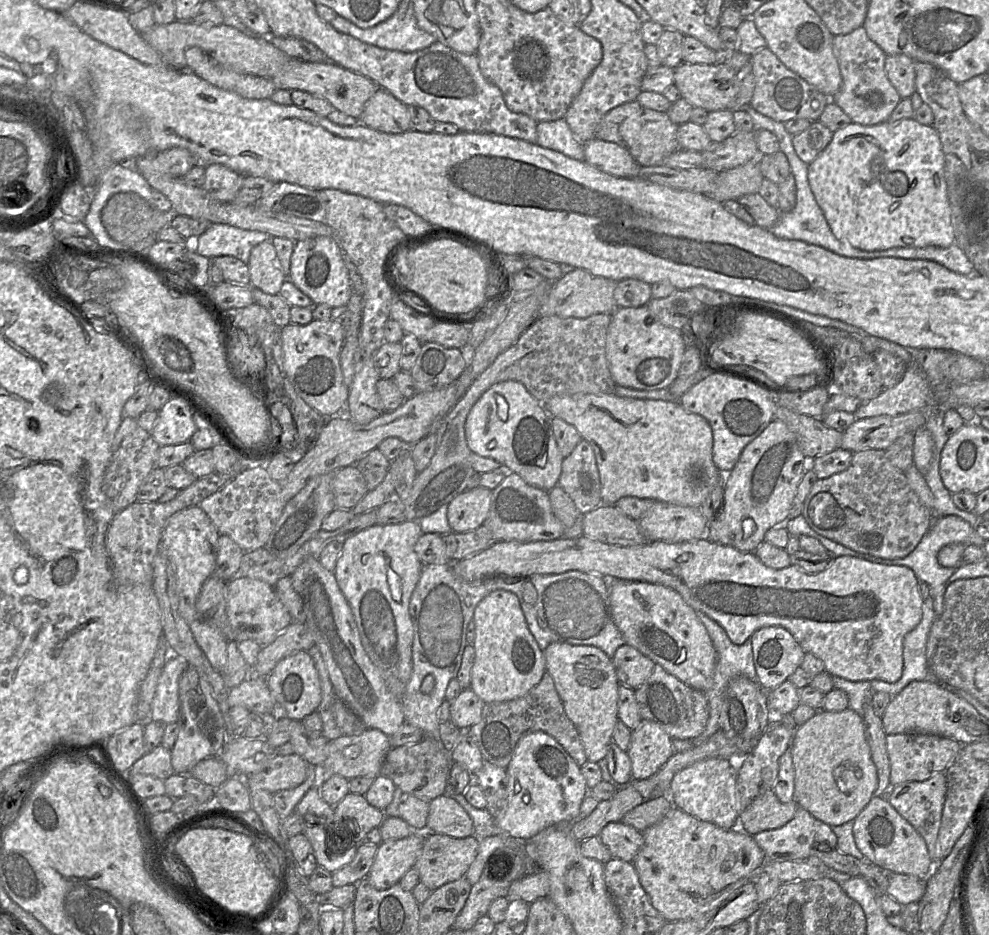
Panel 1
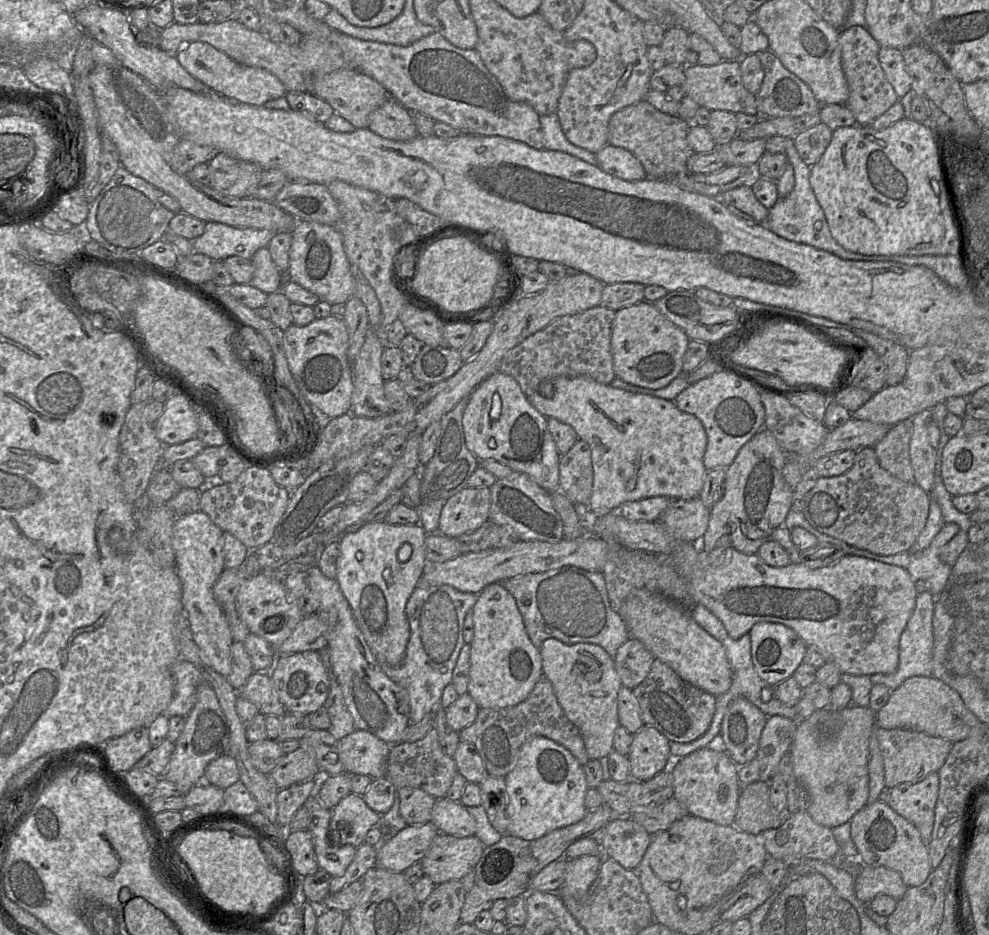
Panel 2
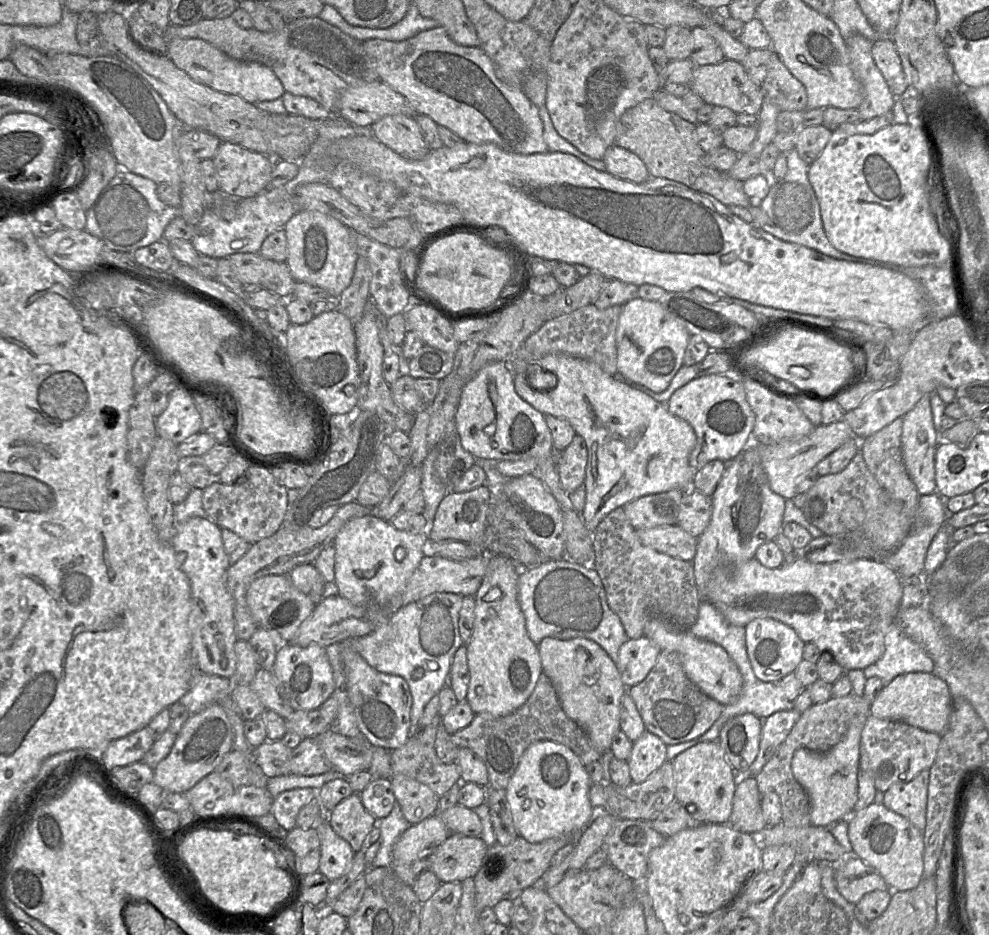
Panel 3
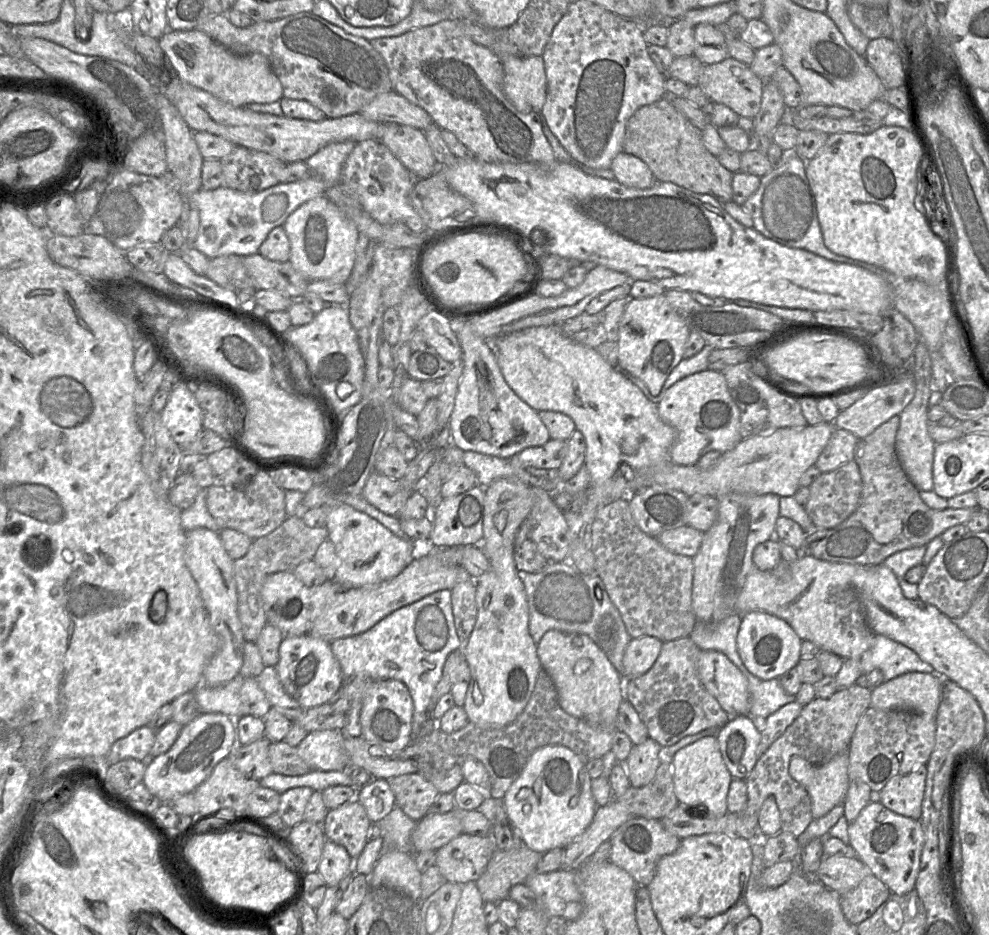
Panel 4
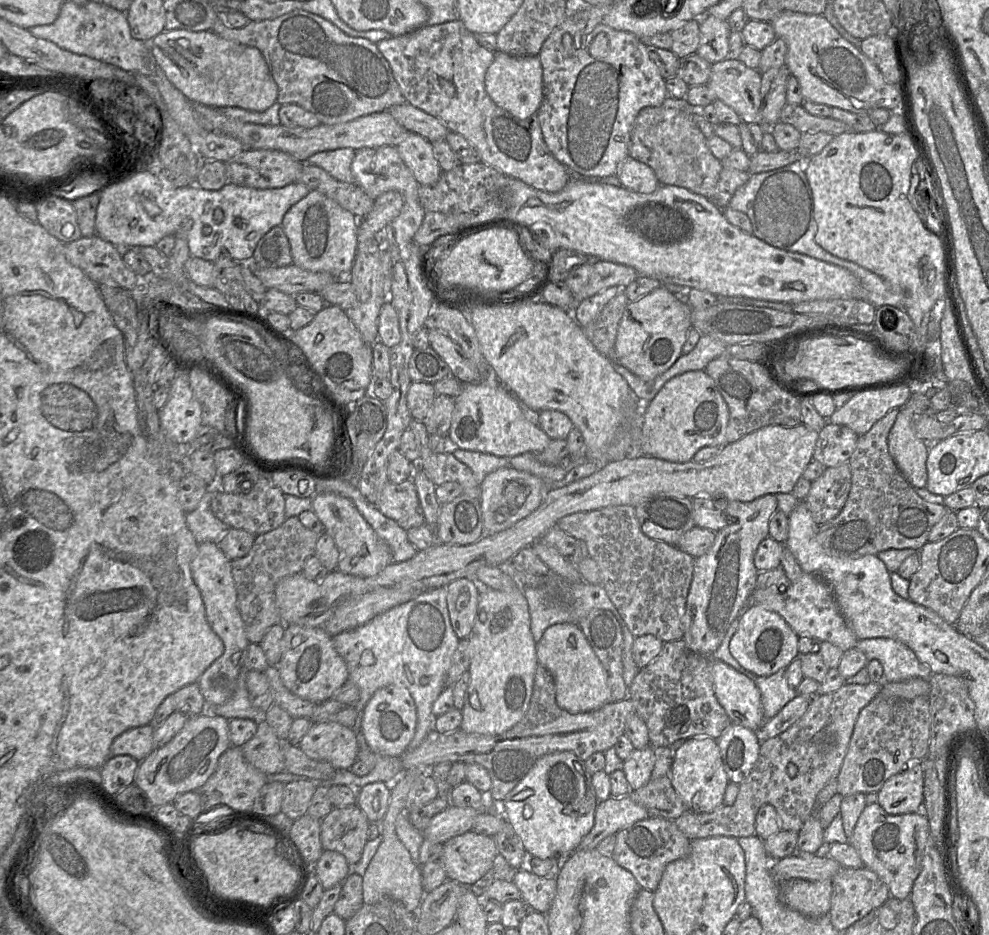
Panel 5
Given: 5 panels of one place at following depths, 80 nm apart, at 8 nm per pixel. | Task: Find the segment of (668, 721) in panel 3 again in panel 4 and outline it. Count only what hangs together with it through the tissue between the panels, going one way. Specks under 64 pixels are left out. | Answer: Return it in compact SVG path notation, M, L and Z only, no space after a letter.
M690 637L665 642L654 665L634 679L622 677L623 699L627 699L647 727L648 735L663 748L710 728L721 729L730 716L705 689L697 673L699 647Z

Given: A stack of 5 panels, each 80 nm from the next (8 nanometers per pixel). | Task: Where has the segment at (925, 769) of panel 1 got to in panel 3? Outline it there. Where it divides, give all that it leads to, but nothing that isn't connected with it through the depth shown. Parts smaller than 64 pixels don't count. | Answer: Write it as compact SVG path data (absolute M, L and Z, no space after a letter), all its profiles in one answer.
M869 715L861 734L860 769L873 778L877 790L885 792L894 783L909 782L933 765L941 735L902 721Z

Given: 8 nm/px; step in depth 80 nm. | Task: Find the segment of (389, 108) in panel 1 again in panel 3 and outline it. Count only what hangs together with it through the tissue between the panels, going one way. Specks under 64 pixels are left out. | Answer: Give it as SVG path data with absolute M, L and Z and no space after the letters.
M384 116L370 127L370 133L376 140L409 160L422 160L430 152L413 116Z

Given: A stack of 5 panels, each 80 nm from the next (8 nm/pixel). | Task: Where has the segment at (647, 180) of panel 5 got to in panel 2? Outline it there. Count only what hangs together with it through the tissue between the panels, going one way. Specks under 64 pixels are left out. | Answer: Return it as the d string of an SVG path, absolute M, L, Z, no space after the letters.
M607 144L595 156L600 169L621 180L634 182L647 178L641 162L624 148Z

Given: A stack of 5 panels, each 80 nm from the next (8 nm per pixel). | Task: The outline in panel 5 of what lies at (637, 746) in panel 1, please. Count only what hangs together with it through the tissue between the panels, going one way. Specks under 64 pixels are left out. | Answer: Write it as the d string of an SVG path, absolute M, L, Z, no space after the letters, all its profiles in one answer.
M651 745L643 749L634 749L630 756L624 760L621 769L631 791L640 789L649 782L654 764L655 754Z

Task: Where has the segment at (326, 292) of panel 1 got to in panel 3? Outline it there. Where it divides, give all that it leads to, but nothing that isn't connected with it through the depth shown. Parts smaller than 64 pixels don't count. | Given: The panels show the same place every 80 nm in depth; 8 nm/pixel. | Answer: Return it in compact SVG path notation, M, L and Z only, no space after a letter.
M301 211L283 228L288 244L286 263L297 282L320 287L338 299L350 285L358 258L356 233L337 219L318 211Z

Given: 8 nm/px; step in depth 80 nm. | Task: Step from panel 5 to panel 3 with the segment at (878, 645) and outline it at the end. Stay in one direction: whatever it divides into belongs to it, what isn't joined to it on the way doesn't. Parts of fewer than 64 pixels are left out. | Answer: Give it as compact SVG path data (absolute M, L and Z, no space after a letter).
M896 618L884 637L885 650L880 659L863 670L848 670L846 676L852 684L852 692L863 696L868 678L879 677L884 686L895 677L910 672L932 673L934 662L925 650L911 640L896 624Z

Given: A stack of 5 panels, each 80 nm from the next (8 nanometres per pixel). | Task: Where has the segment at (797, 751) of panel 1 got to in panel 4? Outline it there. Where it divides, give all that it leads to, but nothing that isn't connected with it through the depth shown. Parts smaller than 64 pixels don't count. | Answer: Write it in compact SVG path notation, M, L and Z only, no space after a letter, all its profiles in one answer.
M848 748L823 765L814 765L800 756L791 758L789 773L809 793L814 819L843 804L850 784L848 765Z

